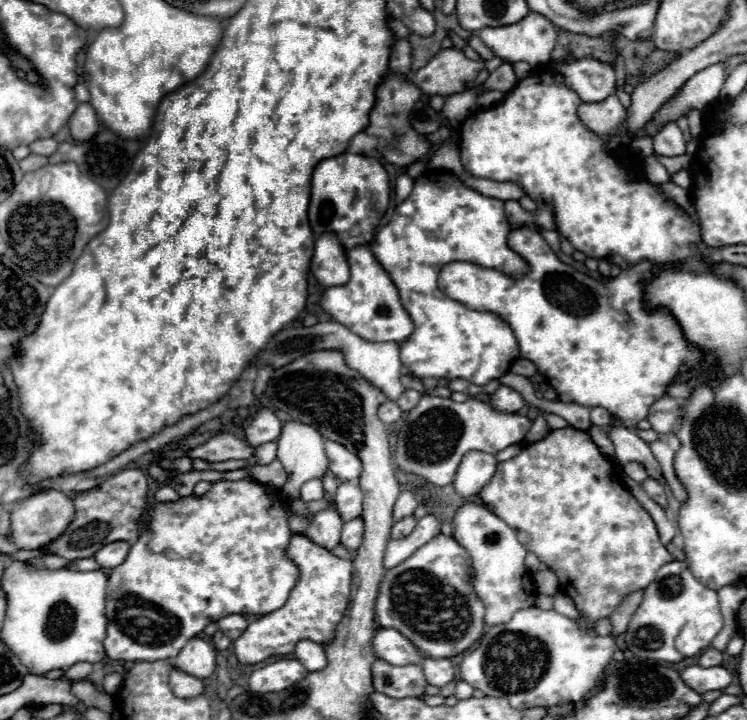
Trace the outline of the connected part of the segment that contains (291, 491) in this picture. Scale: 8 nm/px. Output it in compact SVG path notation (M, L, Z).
M288 420L282 428L282 434L280 434L280 440L278 440L278 460L282 462L282 466L286 468L288 472L288 482L280 488L282 496L292 502L294 498L298 498L300 494L300 486L312 478L318 478L318 476L324 476L326 470L328 470L328 456L326 456L326 450L324 450L324 438L320 436L320 432L304 422L298 422L298 420Z

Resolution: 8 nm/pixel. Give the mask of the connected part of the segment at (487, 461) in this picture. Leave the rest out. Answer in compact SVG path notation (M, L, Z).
M468 452L458 466L454 476L454 490L466 498L474 500L482 488L492 480L496 472L496 458L486 452Z

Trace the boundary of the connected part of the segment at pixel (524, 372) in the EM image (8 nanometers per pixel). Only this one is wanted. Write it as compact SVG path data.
M518 358L518 360L514 360L514 364L512 364L510 372L514 372L514 374L520 374L520 376L526 376L526 378L530 378L530 376L534 376L534 374L536 374L536 366L534 366L530 360Z

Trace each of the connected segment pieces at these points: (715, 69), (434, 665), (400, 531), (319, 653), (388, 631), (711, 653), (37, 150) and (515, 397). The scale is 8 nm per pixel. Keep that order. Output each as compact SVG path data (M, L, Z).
M712 64L698 74L694 74L676 96L668 98L652 116L652 124L656 128L666 126L668 122L676 122L686 112L698 108L708 110L714 102L720 100L720 88L726 80L726 68L722 64Z
M426 658L422 662L422 670L424 670L426 682L432 686L446 686L450 680L454 680L454 668L446 658L444 660Z
M404 518L404 520L400 520L400 522L396 522L396 524L392 526L390 538L392 538L392 540L404 538L404 536L408 536L408 534L414 530L414 526L416 526L416 520L414 520L414 518Z
M300 640L296 644L294 658L300 660L308 672L314 672L314 670L320 670L326 666L324 646L318 642L312 642L312 640Z
M378 628L372 638L372 648L376 658L396 666L418 664L424 660L424 656L420 656L420 652L416 652L416 648L412 648L412 644L408 644L408 640L404 640L404 636L392 628Z
M706 648L706 650L700 654L700 660L698 660L700 666L718 666L718 664L722 664L722 662L724 662L724 654L718 652L718 650L714 650L714 648Z
M40 138L40 140L34 140L28 148L30 148L32 154L52 156L56 152L56 148L58 148L58 142L54 138Z
M500 386L492 396L490 396L490 402L488 402L494 410L498 410L498 412L508 412L508 414L512 414L512 412L518 412L522 406L524 406L524 400L522 400L522 396L516 392L516 390L512 390L512 388L508 388L508 386Z

